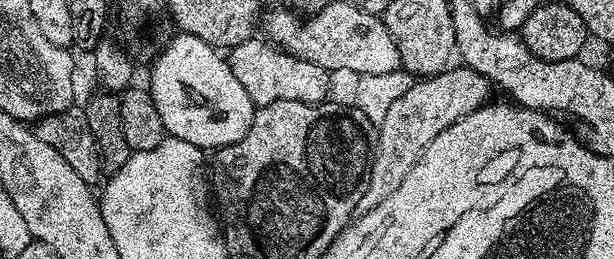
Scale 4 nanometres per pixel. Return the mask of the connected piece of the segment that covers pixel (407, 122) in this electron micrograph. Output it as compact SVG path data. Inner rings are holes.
M466 65L457 67L452 66L440 74L415 81L410 89L394 100L385 119L378 123L376 149L373 151L367 190L358 200L357 215L372 211L391 192L396 192L401 187L410 168L435 136L489 101L492 84L488 78L482 77Z

